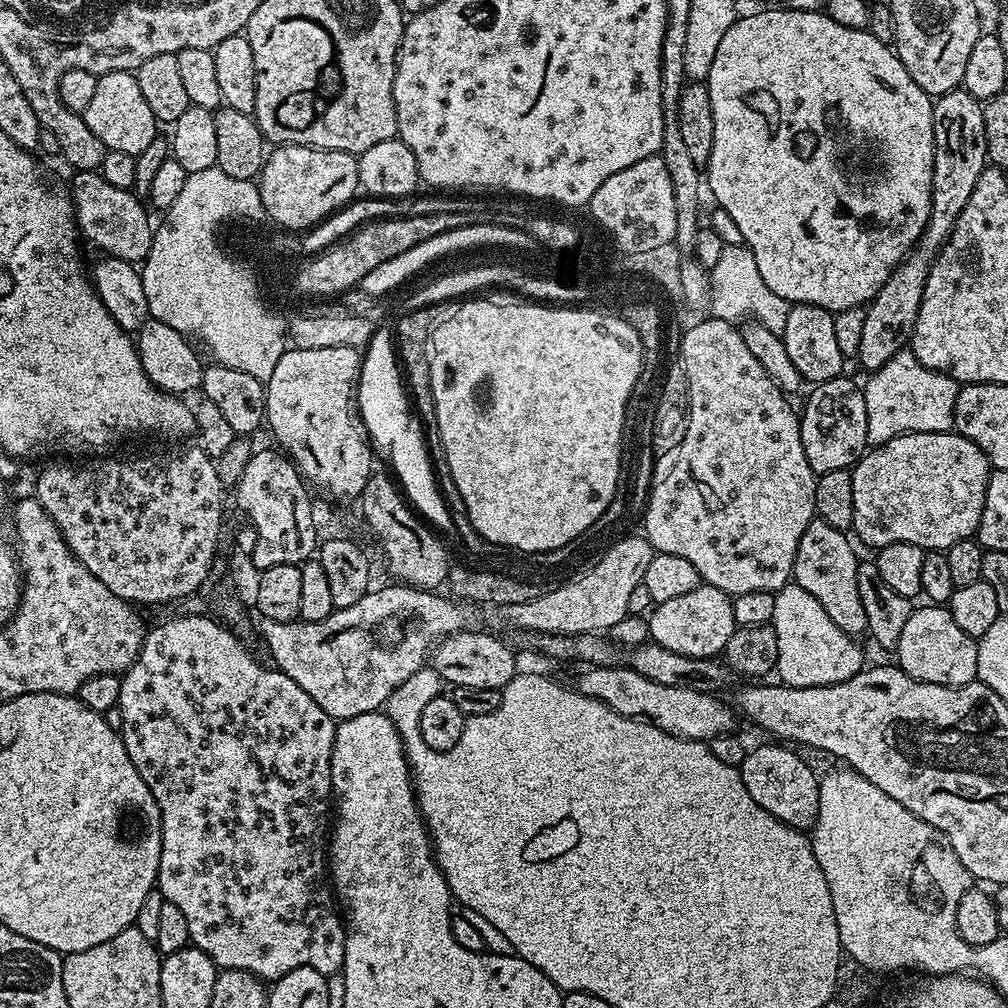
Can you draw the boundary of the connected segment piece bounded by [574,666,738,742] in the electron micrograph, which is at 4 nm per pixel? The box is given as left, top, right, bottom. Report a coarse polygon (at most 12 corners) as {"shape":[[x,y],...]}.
{"shape":[[585,667],[576,691],[683,740],[738,716],[711,692]]}

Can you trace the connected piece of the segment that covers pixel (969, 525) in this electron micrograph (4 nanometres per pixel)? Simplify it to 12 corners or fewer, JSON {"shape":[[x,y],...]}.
{"shape":[[951,430],[851,469],[855,539],[947,550],[976,535],[990,465]]}

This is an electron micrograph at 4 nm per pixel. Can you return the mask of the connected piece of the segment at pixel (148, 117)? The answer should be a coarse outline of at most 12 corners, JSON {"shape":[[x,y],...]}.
{"shape":[[130,72],[97,75],[86,126],[136,157],[158,122]]}

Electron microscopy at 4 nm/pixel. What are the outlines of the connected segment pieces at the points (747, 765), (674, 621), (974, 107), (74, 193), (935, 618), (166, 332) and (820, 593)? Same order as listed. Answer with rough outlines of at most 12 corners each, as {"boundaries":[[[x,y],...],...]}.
{"boundaries":[[[780,742],[738,764],[750,798],[786,826],[815,828],[818,772]],[[701,582],[647,617],[651,643],[721,655],[738,627],[733,597]],[[935,97],[932,205],[866,308],[858,363],[911,341],[926,278],[983,174],[984,106]],[[99,171],[70,187],[81,237],[139,265],[154,231],[145,201]],[[913,607],[894,649],[910,678],[961,688],[977,641],[947,607]],[[140,292],[99,298],[136,334],[143,370],[179,396],[201,389],[205,369],[186,335],[149,312]],[[814,518],[792,580],[834,626],[863,637],[860,560],[841,529]]]}

